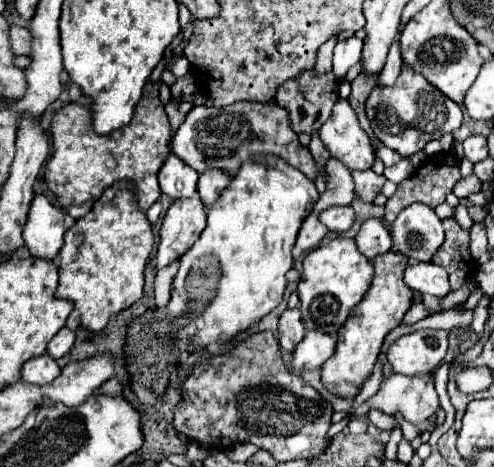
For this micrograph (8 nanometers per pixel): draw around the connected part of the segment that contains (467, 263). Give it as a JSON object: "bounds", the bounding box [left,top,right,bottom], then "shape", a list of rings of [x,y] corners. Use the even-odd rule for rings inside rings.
{"bounds":[433,217,475,293],"shape":[[[453,217],[443,219],[445,229],[445,243],[439,247],[439,251],[433,255],[433,263],[441,265],[449,273],[451,293],[465,287],[467,277],[471,275],[475,267],[475,259],[469,253],[469,231],[461,229],[459,223]]]}

